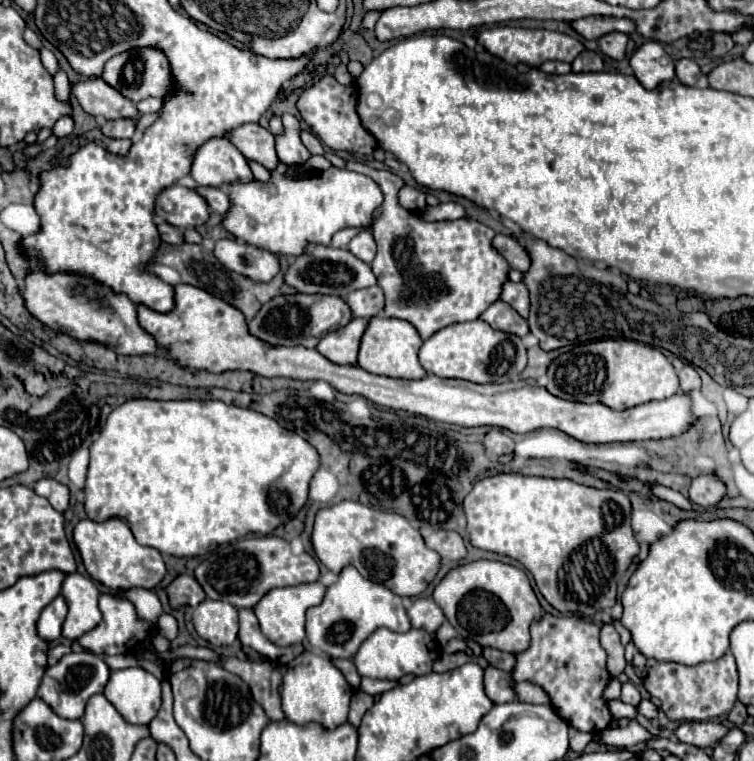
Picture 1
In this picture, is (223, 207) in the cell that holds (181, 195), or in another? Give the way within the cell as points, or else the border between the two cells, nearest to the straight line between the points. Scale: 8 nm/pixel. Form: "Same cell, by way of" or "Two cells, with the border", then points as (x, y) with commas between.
Two cells, with the border (195, 187), (197, 192), (207, 201), (211, 213)

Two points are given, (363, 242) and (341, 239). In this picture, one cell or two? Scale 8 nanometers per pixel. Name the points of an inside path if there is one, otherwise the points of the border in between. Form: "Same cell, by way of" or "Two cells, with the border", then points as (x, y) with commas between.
Two cells, with the border (348, 248), (349, 242), (362, 229)

